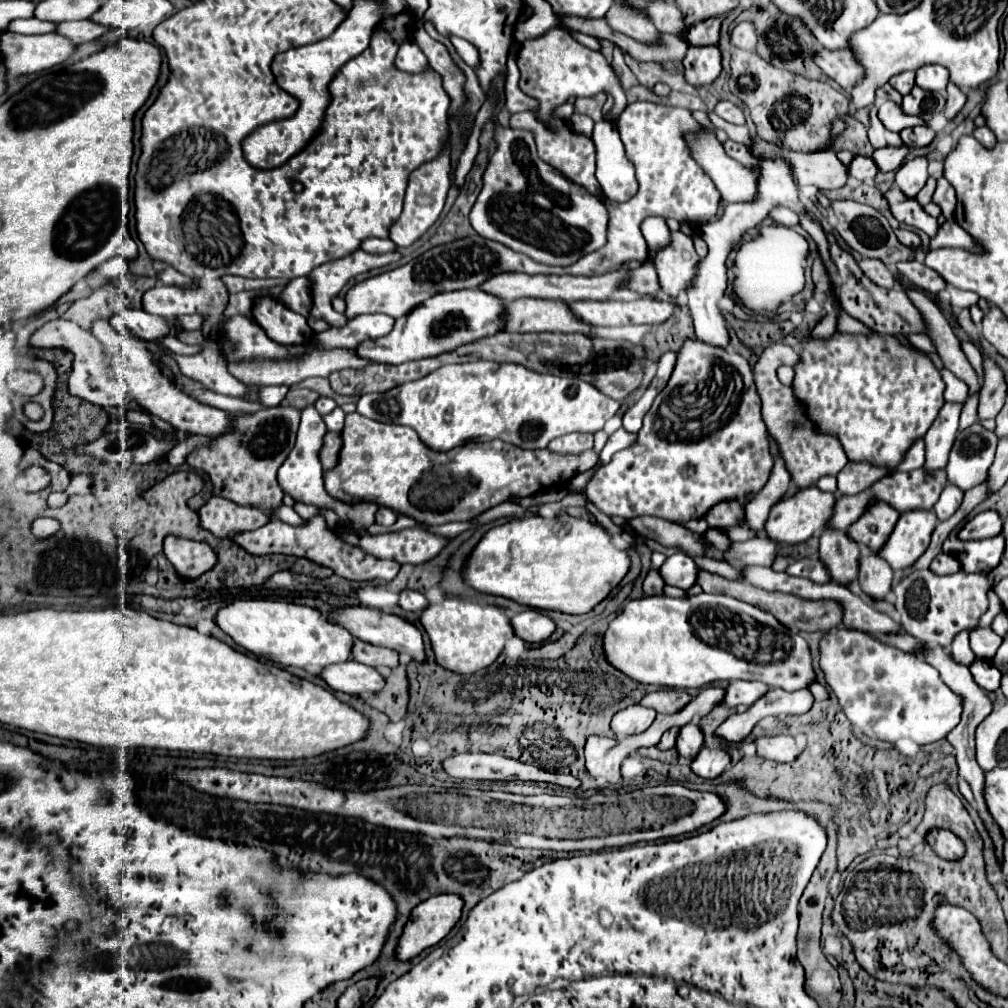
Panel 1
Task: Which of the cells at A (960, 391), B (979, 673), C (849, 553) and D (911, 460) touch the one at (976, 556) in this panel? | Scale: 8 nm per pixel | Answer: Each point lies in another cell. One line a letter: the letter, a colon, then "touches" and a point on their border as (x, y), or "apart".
A: apart
B: apart
C: apart
D: apart

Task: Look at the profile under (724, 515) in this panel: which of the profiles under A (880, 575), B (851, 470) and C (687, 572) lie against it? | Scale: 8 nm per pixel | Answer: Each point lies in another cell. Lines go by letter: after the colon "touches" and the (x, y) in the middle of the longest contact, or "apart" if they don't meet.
A: apart
B: apart
C: apart

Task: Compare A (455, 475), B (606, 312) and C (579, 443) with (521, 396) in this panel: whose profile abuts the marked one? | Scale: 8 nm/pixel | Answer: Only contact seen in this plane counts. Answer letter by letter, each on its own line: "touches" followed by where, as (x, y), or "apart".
A: touches (452, 447)
B: apart
C: touches (567, 434)

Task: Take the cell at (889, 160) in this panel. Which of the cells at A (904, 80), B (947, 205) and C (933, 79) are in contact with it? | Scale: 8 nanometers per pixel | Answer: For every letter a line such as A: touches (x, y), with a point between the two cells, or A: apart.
A: apart
B: apart
C: apart

